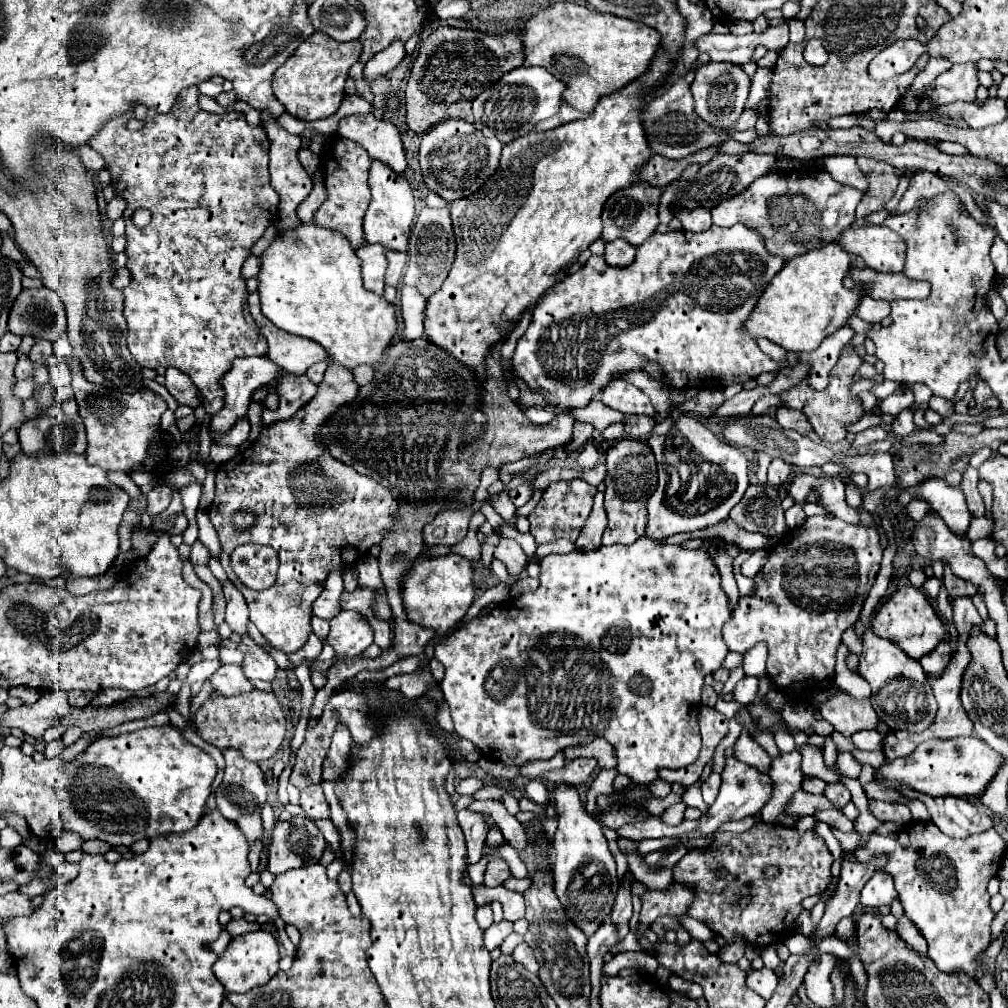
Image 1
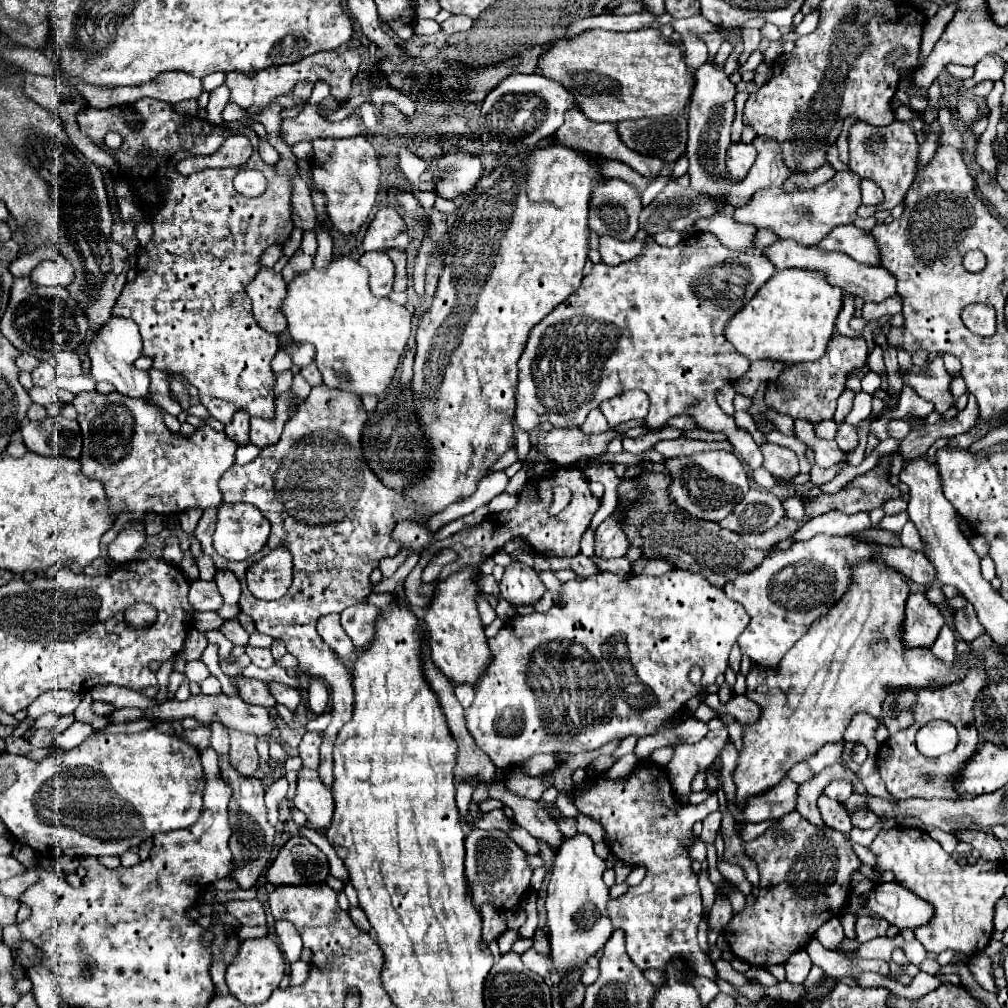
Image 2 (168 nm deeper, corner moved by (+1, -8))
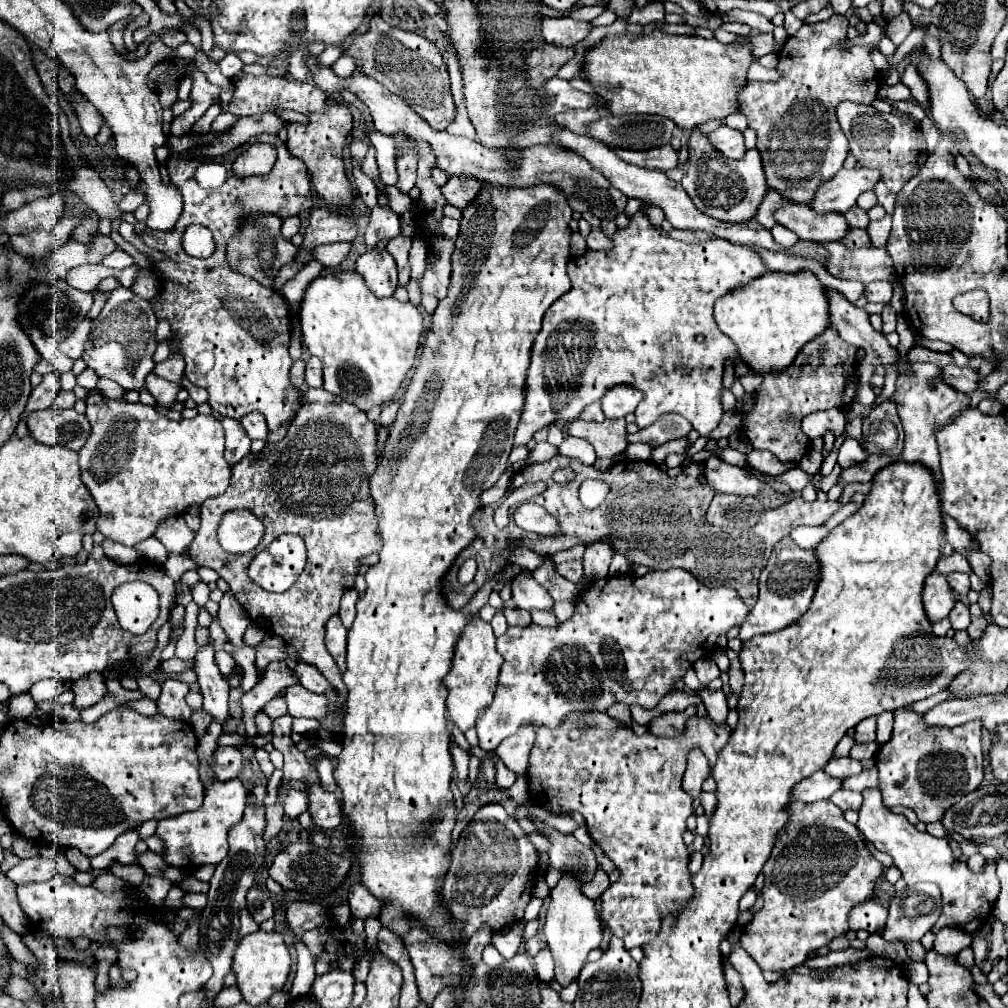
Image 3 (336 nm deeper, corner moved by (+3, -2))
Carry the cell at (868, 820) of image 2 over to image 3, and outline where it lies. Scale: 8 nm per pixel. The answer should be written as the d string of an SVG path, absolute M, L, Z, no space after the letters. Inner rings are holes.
M840 789L836 791L830 801L834 805L838 805L842 811L848 811L848 809L854 809L858 811L860 805L862 805L862 793L856 793L856 791L848 791L848 789Z

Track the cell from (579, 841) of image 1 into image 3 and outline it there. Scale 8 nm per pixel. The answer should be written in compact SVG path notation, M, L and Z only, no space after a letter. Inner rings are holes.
M562 875L558 885L550 891L550 905L544 923L544 935L556 961L556 981L562 987L568 987L572 981L578 979L588 953L600 947L602 941L602 923L598 921L594 901L580 893L580 885L582 883L576 877Z

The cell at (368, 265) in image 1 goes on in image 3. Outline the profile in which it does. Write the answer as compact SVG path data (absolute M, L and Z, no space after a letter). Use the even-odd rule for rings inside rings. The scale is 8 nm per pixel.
M370 249L356 261L356 271L376 297L390 297L398 287L398 273L392 255L386 249Z

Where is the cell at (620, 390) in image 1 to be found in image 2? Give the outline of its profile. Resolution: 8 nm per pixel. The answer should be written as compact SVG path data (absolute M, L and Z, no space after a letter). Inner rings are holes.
M642 391L620 393L612 399L606 399L600 405L600 411L604 413L612 427L632 419L644 419L648 413L648 395Z

